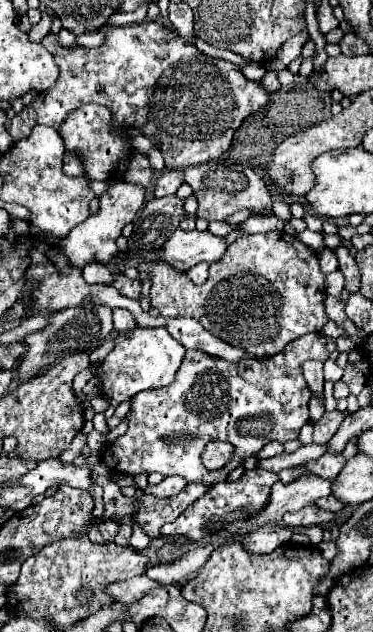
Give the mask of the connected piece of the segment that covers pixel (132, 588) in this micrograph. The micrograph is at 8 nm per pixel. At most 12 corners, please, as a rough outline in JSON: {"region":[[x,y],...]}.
{"region":[[147,575],[107,585],[115,603],[137,603],[159,583]]}

